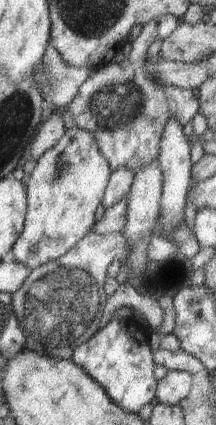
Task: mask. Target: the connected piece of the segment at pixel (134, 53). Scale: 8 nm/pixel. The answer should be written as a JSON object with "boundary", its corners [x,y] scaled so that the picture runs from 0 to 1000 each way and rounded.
{"boundary":[[[727,52],[657,61],[639,87],[606,101],[606,122],[565,151],[509,144],[500,155],[431,169],[361,209],[315,245],[352,299],[407,306],[454,334],[463,358],[509,395],[593,395],[630,409],[648,395],[722,381],[759,296],[787,282],[787,240],[755,207],[667,165],[681,118],[722,92]]]}

